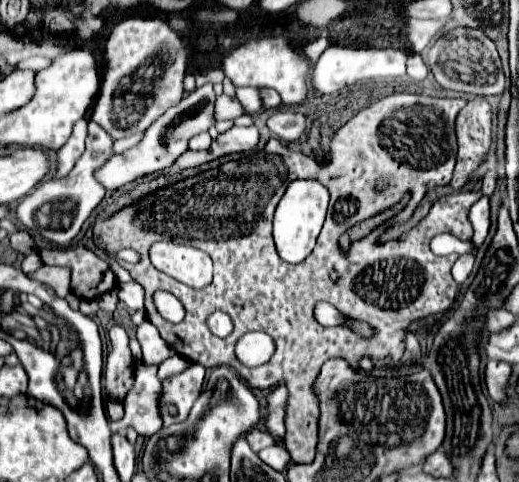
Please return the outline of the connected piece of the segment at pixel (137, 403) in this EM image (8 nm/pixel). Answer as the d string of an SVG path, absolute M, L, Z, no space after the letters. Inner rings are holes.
M136 365L136 379L132 389L124 397L126 415L122 421L110 422L112 433L126 427L134 427L142 437L152 437L162 429L160 419L160 381L156 377L156 365Z

